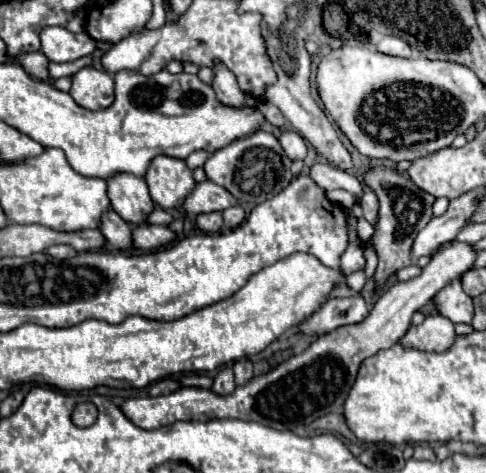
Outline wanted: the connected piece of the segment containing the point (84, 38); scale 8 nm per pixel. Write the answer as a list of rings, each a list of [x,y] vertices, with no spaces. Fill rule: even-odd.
[[[48,26],[40,34],[42,52],[50,62],[74,62],[96,50],[96,42],[88,34],[72,34],[58,26]]]

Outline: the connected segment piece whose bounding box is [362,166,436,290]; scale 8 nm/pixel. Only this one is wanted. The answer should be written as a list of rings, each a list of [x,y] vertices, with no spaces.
[[[366,166],[362,176],[364,176],[364,184],[376,194],[380,204],[378,220],[374,224],[372,248],[378,254],[378,268],[374,274],[374,282],[376,282],[376,290],[382,290],[384,284],[400,268],[406,268],[412,264],[412,258],[410,258],[412,242],[416,234],[432,220],[432,204],[436,198],[416,188],[416,184],[408,180],[406,174],[396,172],[394,166]]]

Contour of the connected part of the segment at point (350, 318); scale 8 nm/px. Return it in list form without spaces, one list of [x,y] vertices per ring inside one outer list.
[[[348,296],[348,298],[332,298],[326,300],[312,316],[300,322],[298,332],[306,336],[328,334],[338,326],[358,324],[368,316],[368,306],[362,296]]]

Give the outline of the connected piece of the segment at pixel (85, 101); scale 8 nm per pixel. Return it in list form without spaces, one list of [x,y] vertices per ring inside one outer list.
[[[82,68],[72,76],[70,96],[86,110],[108,108],[114,100],[114,80],[104,70]]]

